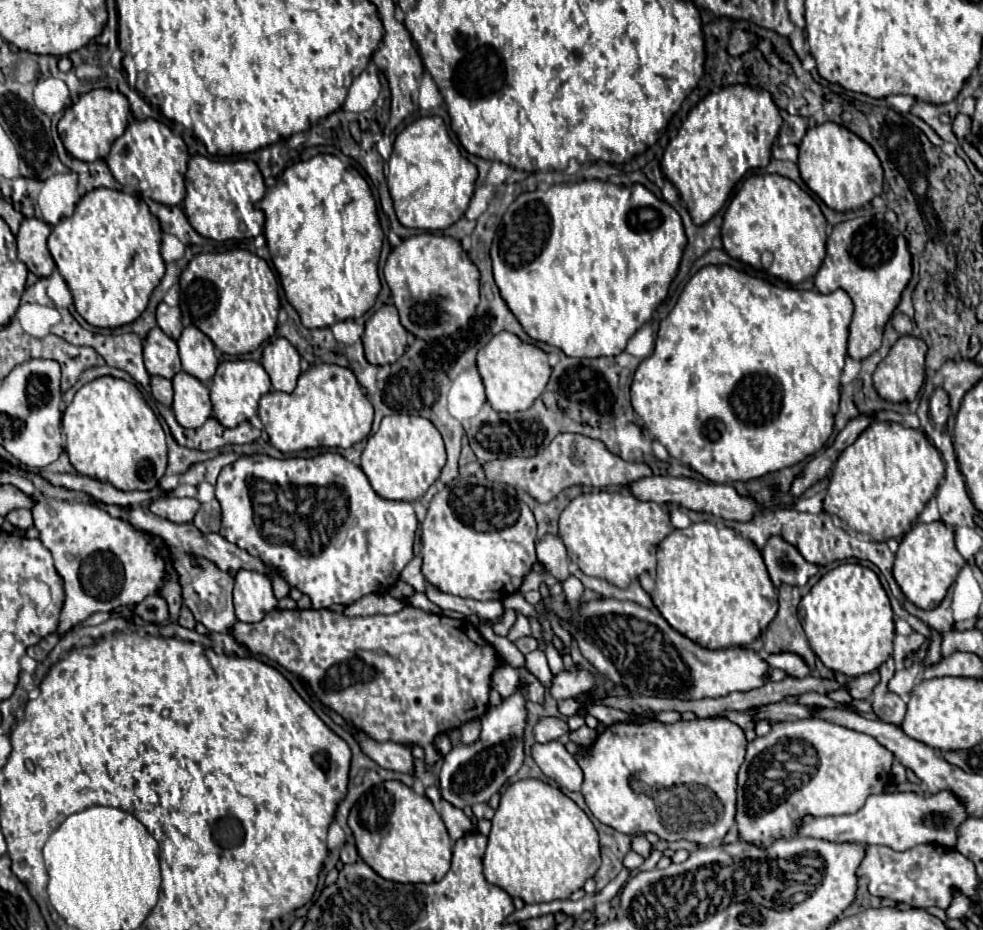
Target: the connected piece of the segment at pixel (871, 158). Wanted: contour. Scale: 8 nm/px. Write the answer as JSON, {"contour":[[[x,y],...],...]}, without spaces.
{"contour":[[[825,122],[807,130],[799,144],[799,170],[809,190],[837,212],[851,212],[867,206],[881,194],[883,186],[883,168],[873,148],[835,122]]]}

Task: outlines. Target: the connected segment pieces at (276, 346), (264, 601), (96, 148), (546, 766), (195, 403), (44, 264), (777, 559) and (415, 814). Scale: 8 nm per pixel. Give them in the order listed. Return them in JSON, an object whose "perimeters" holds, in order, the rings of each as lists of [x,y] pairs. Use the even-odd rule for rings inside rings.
{"perimeters":[[[[277,338],[277,340],[269,342],[265,346],[263,358],[261,358],[261,366],[269,374],[273,388],[279,392],[287,392],[287,394],[293,392],[297,378],[301,374],[299,362],[301,362],[301,358],[299,358],[297,350],[285,338]]],[[[249,570],[237,572],[233,602],[239,622],[261,622],[267,612],[277,608],[271,580],[265,574]]],[[[97,88],[87,94],[83,94],[77,102],[73,102],[63,118],[57,124],[57,130],[61,134],[65,150],[83,162],[93,162],[107,158],[111,144],[125,132],[127,128],[127,116],[129,116],[129,102],[121,92],[113,92],[107,88]]],[[[547,742],[533,746],[533,758],[545,776],[555,780],[561,788],[569,792],[579,792],[583,784],[583,772],[575,756],[567,752],[561,742]]],[[[179,372],[171,382],[175,388],[173,412],[177,422],[183,428],[201,428],[213,414],[209,388],[187,372]]],[[[25,218],[21,222],[19,234],[17,234],[17,248],[19,248],[19,260],[25,262],[25,266],[35,276],[51,276],[55,262],[47,248],[51,226],[37,218]]],[[[779,536],[769,538],[767,546],[761,550],[767,570],[773,582],[785,582],[793,586],[805,586],[811,576],[817,574],[817,566],[809,564],[793,544],[781,540]]],[[[391,780],[367,790],[349,814],[349,828],[353,830],[359,856],[385,880],[401,884],[431,884],[441,880],[451,866],[451,838],[441,816],[425,796],[417,796],[405,784]]]]}

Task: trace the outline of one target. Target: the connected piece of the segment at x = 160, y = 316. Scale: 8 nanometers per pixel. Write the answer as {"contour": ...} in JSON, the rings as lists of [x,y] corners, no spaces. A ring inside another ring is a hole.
{"contour":[[[161,302],[157,306],[157,324],[159,328],[173,340],[179,340],[181,332],[183,332],[183,322],[181,322],[181,310],[179,306],[167,306],[165,302]]]}

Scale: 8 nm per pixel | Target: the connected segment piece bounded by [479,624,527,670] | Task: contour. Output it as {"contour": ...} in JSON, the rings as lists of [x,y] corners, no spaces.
{"contour":[[[481,624],[481,626],[479,626],[479,632],[481,632],[481,636],[483,636],[491,646],[495,646],[495,650],[499,652],[499,656],[501,656],[507,664],[511,664],[513,668],[525,668],[525,670],[527,670],[525,656],[519,652],[519,648],[517,648],[513,642],[509,642],[509,640],[503,638],[503,636],[497,636],[487,624]]]}

